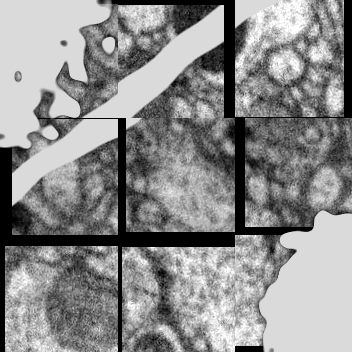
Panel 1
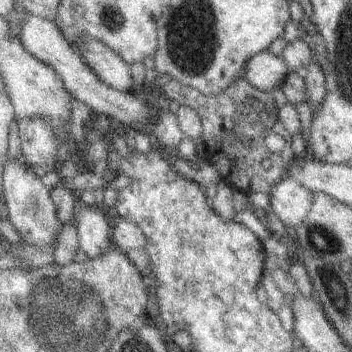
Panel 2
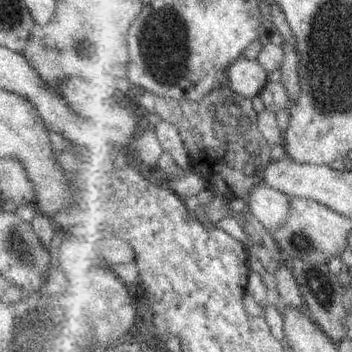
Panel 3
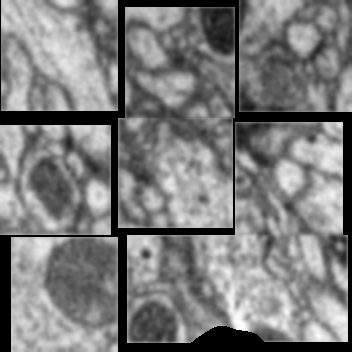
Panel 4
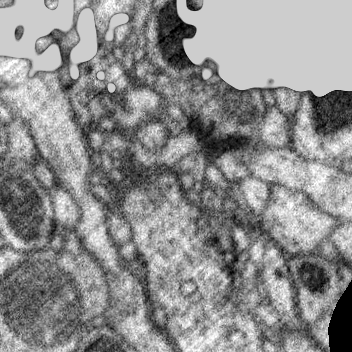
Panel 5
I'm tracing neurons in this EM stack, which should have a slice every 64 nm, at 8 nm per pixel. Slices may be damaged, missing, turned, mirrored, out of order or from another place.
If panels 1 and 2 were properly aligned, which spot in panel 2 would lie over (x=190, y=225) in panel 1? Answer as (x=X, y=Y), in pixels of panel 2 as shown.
(x=163, y=239)

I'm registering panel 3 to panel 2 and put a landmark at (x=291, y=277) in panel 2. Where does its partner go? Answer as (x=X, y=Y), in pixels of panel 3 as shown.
(x=278, y=283)

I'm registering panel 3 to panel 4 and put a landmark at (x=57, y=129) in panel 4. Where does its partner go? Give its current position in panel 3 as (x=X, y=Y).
(x=20, y=193)

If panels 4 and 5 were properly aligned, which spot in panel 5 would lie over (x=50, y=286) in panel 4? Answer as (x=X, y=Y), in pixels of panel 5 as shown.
(x=2, y=308)

